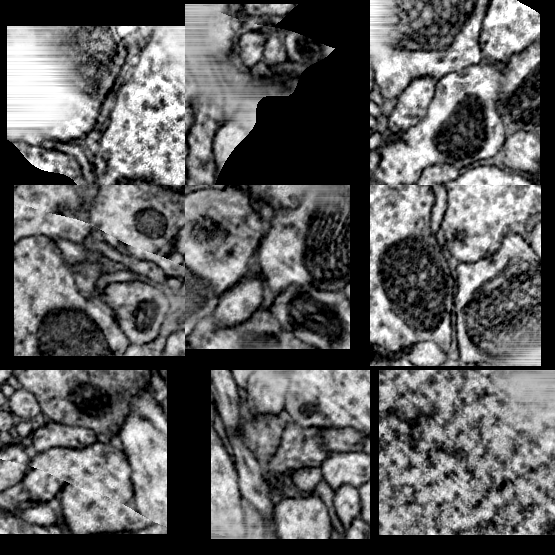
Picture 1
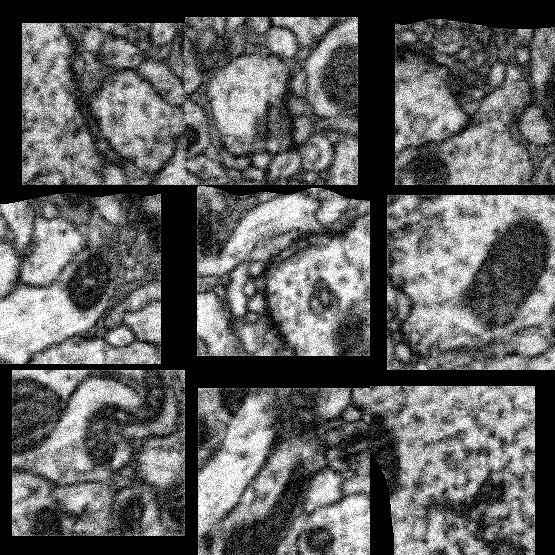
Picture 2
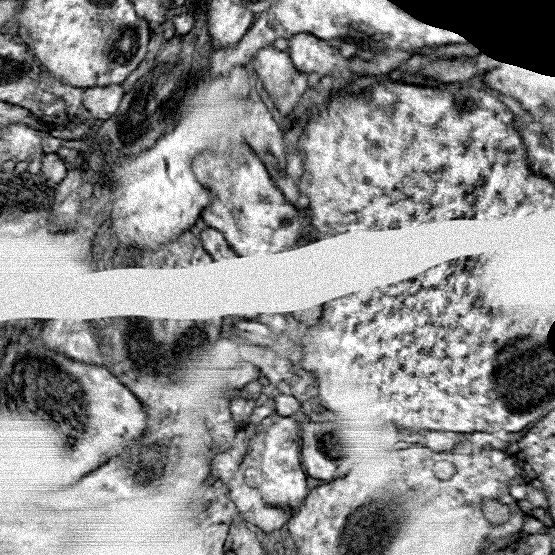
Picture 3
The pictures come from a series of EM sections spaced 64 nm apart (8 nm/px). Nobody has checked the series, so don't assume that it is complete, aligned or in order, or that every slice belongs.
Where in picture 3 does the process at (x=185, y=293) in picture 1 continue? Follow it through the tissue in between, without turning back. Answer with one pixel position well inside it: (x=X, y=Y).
(x=150, y=487)

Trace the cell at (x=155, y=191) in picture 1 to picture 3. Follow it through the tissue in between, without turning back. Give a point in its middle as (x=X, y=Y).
(x=272, y=464)

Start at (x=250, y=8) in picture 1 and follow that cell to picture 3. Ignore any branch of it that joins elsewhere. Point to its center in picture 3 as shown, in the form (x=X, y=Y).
(x=226, y=21)

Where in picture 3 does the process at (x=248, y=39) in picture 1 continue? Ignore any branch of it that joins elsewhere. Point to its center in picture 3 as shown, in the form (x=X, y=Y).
(x=306, y=53)

